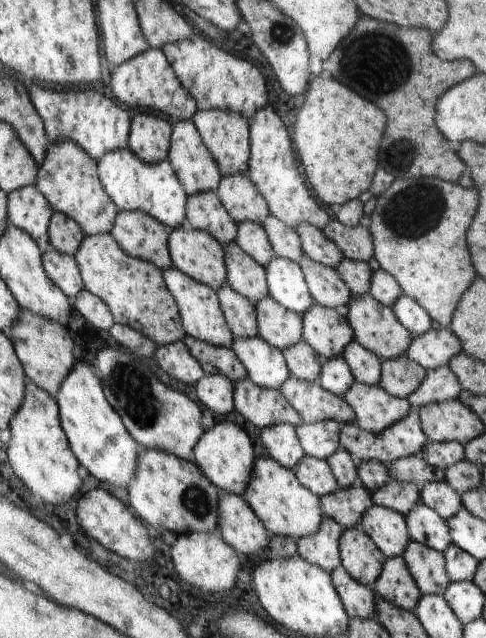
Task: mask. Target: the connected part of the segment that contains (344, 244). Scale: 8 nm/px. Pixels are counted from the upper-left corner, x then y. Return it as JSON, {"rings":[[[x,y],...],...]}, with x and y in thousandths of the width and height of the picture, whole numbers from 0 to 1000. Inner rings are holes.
{"rings":[[[683,343],[663,365],[700,390],[712,406],[757,412],[772,403],[765,368],[757,357],[741,351],[728,357],[712,356]]]}

